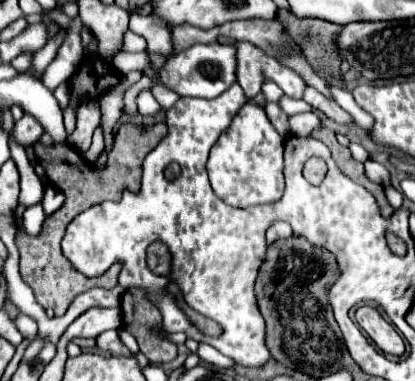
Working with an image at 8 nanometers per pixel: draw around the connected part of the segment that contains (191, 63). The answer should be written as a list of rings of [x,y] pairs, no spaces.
[[[192,45],[178,55],[170,57],[160,67],[160,79],[162,83],[178,93],[180,97],[202,97],[202,99],[214,99],[220,93],[224,93],[232,83],[236,83],[236,61],[234,61],[234,45]]]

